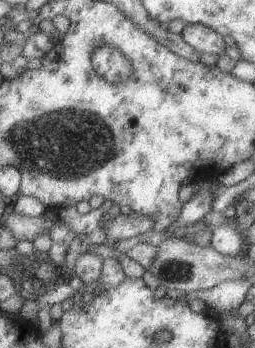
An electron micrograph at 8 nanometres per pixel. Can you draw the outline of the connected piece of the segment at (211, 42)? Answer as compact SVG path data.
M202 24L186 26L182 30L182 40L190 48L194 48L198 54L208 54L208 56L218 56L218 58L226 56L224 38L220 34L216 34L214 30L202 26Z

